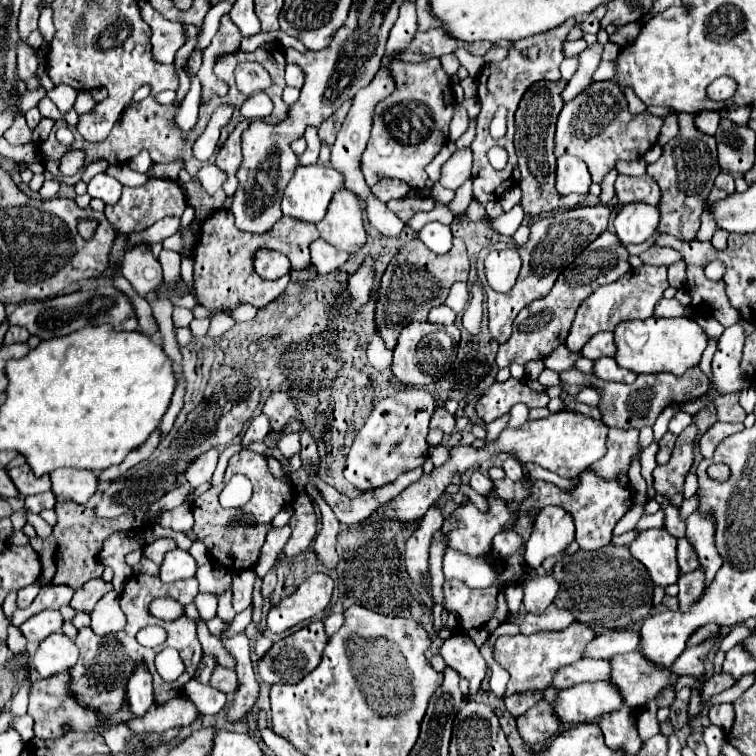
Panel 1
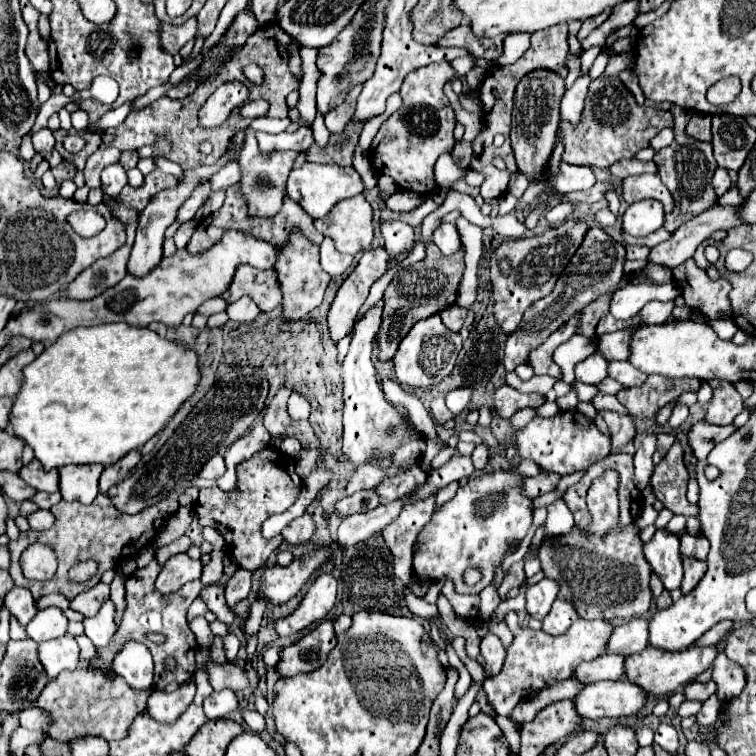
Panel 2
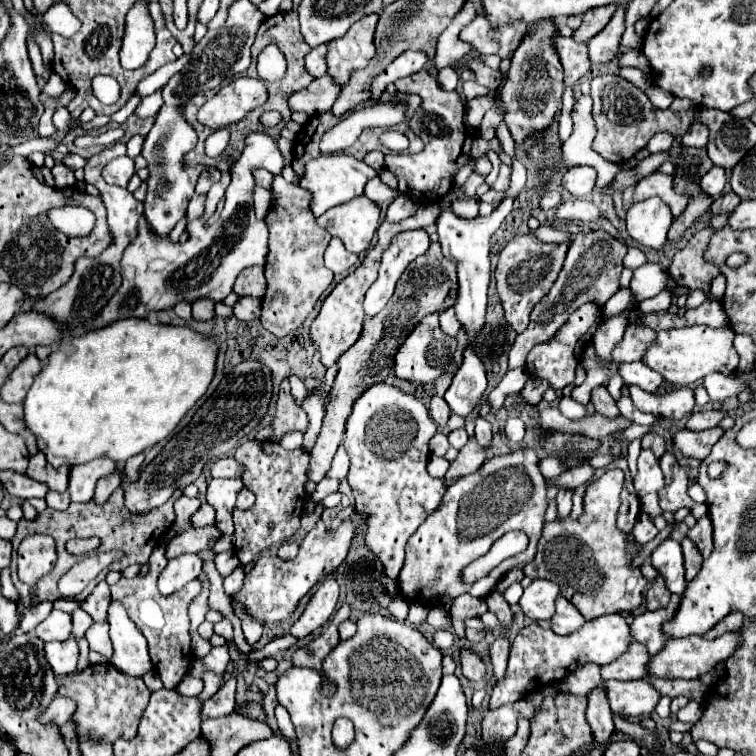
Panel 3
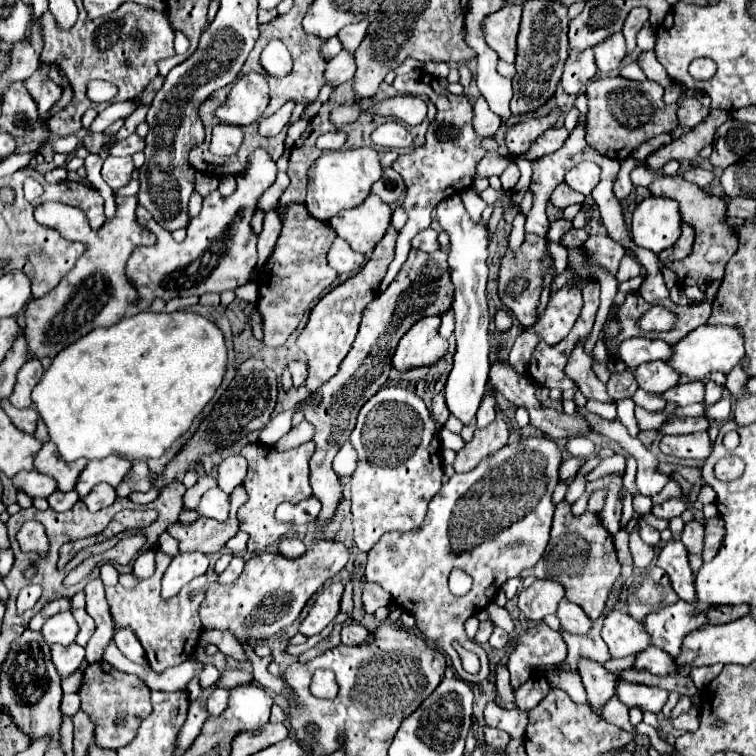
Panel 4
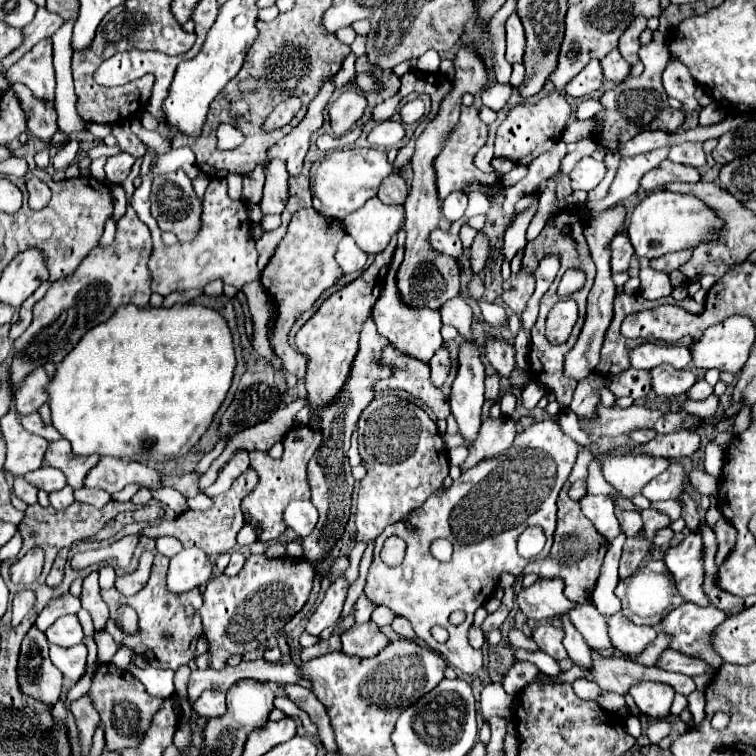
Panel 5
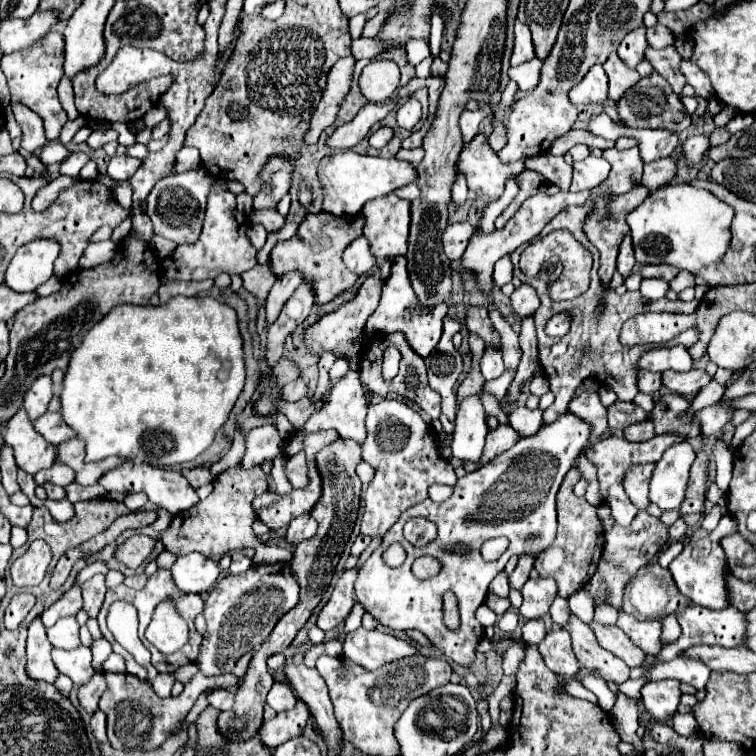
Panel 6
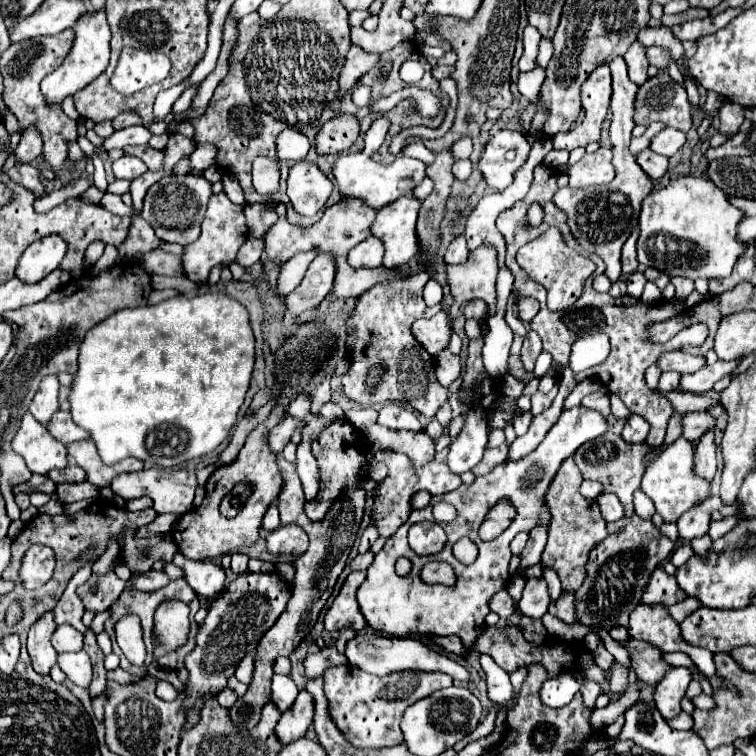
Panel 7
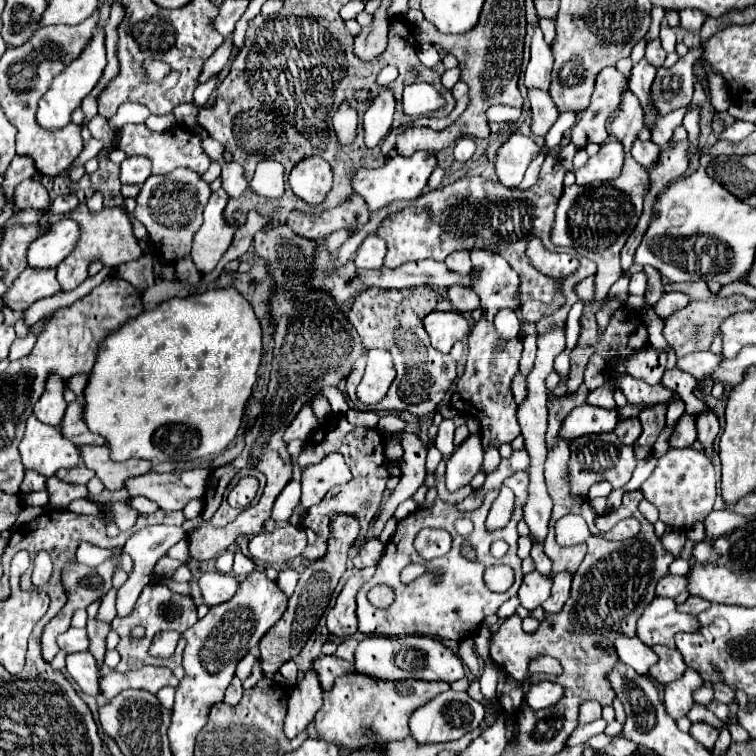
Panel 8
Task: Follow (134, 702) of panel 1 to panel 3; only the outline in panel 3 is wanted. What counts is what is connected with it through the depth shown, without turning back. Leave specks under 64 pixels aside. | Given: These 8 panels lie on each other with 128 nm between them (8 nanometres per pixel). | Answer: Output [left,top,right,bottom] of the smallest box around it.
[108,600,152,678]

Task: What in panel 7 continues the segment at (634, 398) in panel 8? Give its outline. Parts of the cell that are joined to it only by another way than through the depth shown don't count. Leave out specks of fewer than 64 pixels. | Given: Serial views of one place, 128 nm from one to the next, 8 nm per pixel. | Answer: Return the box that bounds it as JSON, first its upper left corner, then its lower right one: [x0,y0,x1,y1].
[662,390,720,412]

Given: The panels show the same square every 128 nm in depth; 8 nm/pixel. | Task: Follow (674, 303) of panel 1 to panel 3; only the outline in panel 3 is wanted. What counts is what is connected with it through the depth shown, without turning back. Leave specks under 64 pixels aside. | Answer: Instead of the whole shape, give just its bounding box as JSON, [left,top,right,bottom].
[638,290,672,314]

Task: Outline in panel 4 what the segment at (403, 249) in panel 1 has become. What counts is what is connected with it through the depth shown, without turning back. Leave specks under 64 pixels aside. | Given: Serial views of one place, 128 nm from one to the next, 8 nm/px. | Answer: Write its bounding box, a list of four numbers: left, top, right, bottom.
[304,252,454,524]

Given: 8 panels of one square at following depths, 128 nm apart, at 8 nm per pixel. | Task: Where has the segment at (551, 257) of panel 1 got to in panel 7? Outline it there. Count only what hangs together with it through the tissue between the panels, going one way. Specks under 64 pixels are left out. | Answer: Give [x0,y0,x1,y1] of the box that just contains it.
[518,298,540,322]

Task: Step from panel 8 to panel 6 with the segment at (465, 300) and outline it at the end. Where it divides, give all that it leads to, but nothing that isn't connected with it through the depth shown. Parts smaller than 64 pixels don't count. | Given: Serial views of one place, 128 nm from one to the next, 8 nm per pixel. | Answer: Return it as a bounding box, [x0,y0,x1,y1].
[466,308,502,348]

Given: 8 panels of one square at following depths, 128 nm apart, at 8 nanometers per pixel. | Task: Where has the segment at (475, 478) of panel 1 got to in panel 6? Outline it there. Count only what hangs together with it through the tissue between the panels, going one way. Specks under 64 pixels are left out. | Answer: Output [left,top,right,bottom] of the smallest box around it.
[480,352,504,380]

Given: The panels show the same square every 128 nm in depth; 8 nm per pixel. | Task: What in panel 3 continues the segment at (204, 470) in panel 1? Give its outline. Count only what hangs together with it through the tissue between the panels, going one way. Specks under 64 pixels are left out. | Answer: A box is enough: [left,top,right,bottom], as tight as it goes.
[208,456,242,478]

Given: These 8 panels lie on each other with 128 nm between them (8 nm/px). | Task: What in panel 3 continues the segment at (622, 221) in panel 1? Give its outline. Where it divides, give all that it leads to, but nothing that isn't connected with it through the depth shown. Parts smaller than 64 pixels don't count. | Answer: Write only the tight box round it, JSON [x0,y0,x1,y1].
[626,198,670,248]

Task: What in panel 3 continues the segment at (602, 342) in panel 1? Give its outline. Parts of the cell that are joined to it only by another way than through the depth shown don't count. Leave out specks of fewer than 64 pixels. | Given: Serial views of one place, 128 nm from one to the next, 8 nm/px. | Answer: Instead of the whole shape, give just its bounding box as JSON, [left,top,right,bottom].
[612,324,656,362]

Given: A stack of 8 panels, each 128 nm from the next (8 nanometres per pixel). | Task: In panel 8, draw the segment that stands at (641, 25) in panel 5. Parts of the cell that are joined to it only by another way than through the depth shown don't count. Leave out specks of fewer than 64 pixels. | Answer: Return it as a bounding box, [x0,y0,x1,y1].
[628,58,656,128]

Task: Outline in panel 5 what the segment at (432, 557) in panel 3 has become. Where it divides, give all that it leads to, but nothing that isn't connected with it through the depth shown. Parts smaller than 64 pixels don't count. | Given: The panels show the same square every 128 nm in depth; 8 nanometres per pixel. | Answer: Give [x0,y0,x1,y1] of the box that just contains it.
[364,420,580,674]

